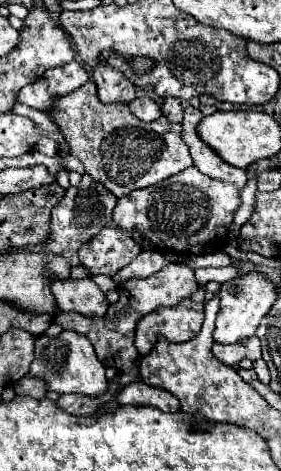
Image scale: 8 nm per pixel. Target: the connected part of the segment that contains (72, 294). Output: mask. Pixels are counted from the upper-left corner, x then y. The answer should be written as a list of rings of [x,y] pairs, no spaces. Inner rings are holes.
[[[91,278],[55,280],[51,284],[51,292],[57,300],[59,310],[63,312],[79,312],[83,316],[101,318],[109,308],[107,296]]]

